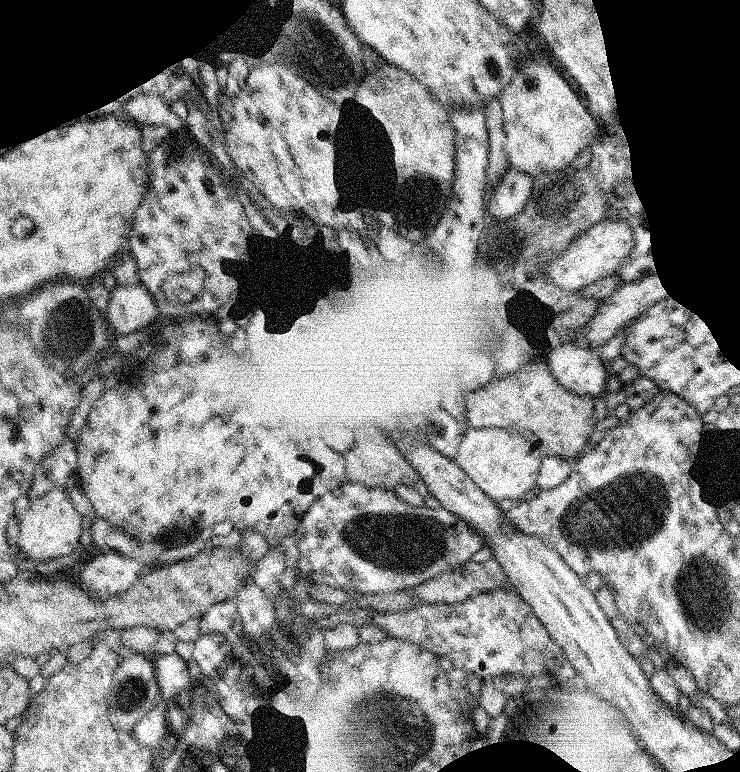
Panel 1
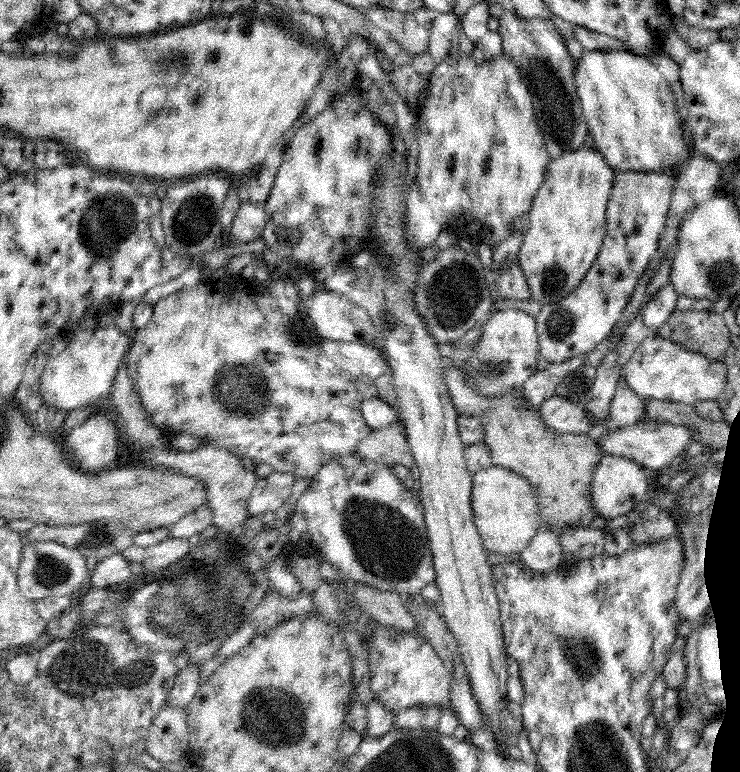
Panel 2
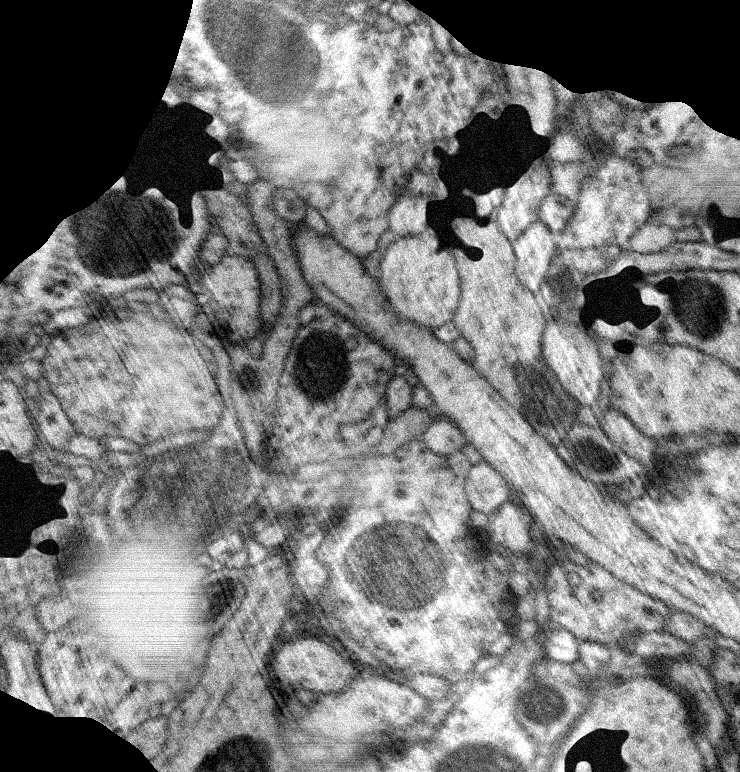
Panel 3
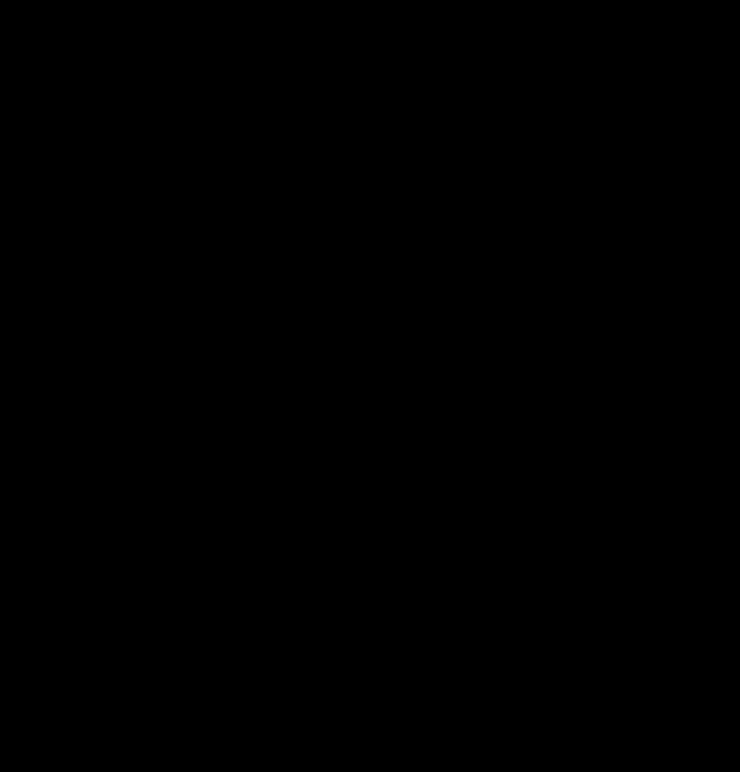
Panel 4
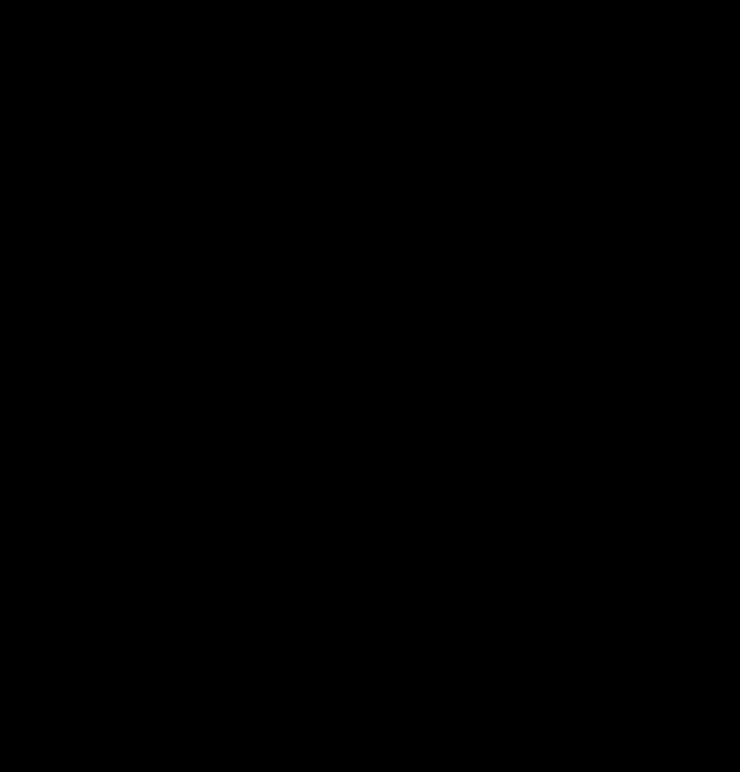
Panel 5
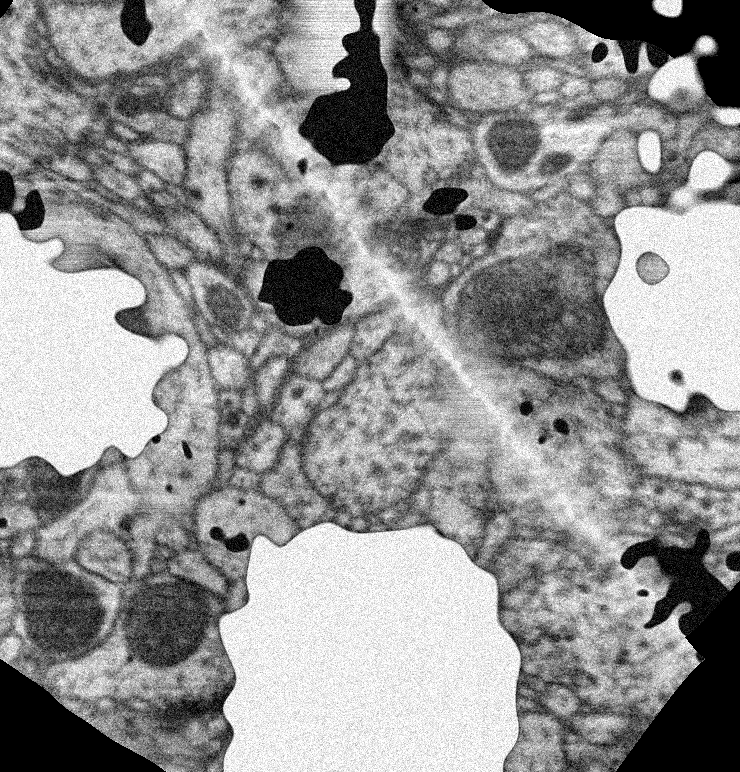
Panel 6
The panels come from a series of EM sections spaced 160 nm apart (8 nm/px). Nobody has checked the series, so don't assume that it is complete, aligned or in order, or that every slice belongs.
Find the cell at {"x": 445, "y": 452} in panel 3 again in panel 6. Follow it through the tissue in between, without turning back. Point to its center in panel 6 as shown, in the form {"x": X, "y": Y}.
{"x": 230, "y": 367}

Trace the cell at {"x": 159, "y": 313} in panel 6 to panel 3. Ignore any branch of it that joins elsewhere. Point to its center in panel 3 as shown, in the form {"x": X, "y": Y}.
{"x": 505, "y": 327}

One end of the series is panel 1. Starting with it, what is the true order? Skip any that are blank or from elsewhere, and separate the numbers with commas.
1, 2, 3, 6

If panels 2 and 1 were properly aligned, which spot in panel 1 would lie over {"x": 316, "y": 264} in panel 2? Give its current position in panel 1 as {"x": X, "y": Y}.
{"x": 228, "y": 289}

